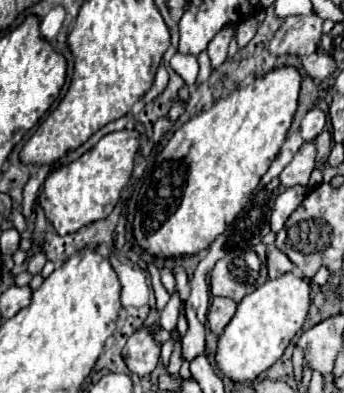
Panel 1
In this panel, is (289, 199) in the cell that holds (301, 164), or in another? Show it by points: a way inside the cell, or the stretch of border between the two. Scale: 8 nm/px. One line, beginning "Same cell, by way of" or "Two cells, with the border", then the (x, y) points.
Two cells, with the border (283, 188), (289, 188), (297, 185), (308, 185)

